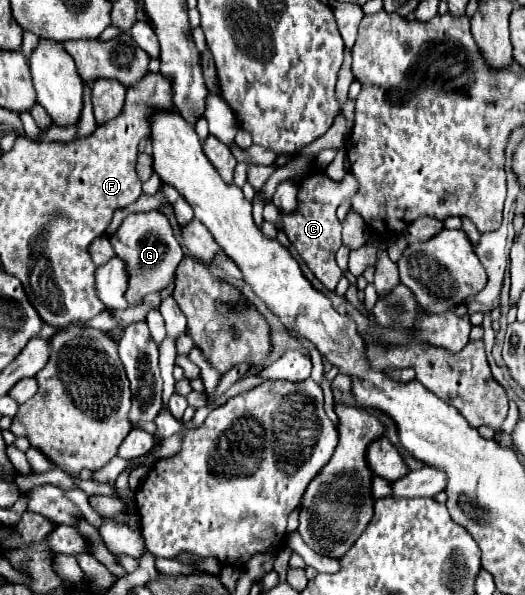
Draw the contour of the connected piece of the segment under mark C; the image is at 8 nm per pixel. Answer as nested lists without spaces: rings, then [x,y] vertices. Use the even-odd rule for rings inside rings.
[[[316,171],[300,183],[300,207],[296,215],[282,217],[276,223],[276,227],[282,227],[286,231],[290,243],[298,249],[300,257],[308,263],[314,275],[330,291],[334,291],[338,279],[342,277],[342,271],[336,263],[336,251],[342,245],[342,223],[336,217],[336,209],[342,201],[350,201],[352,195],[356,195],[356,191],[358,191],[358,181],[352,173],[346,173],[342,181],[334,181],[326,173]]]

